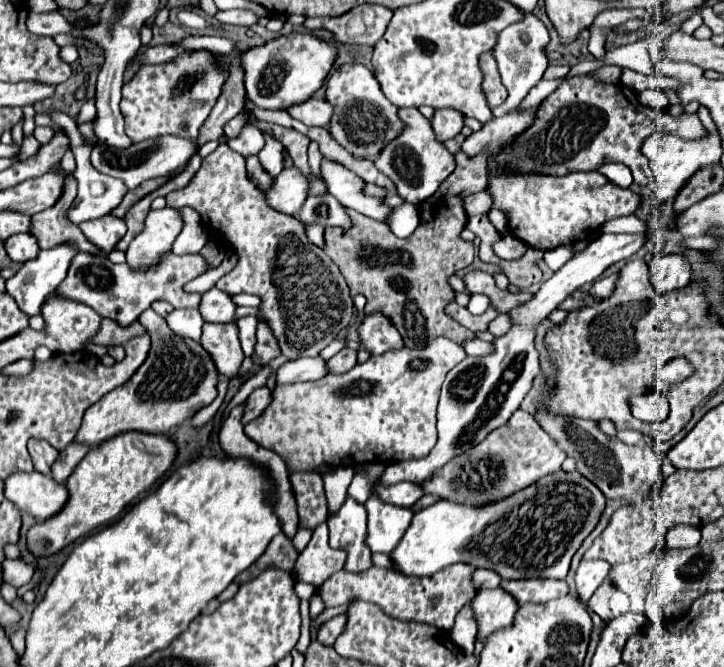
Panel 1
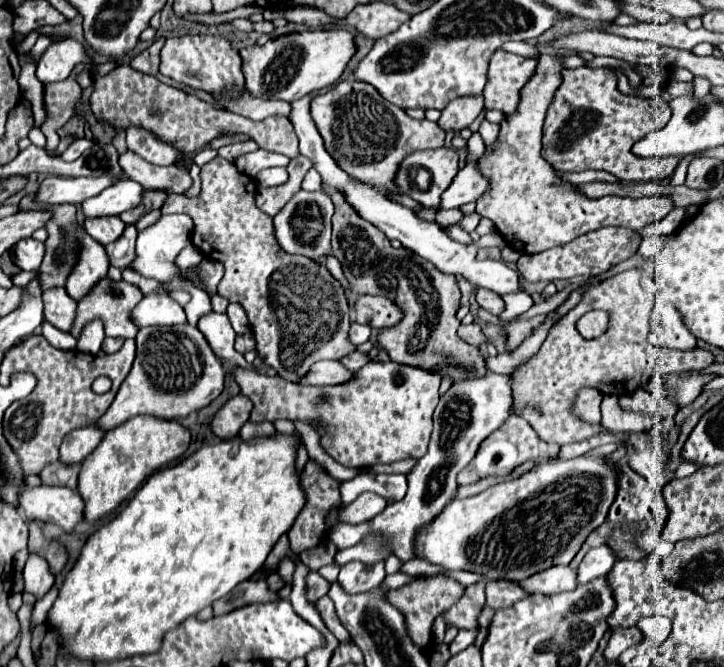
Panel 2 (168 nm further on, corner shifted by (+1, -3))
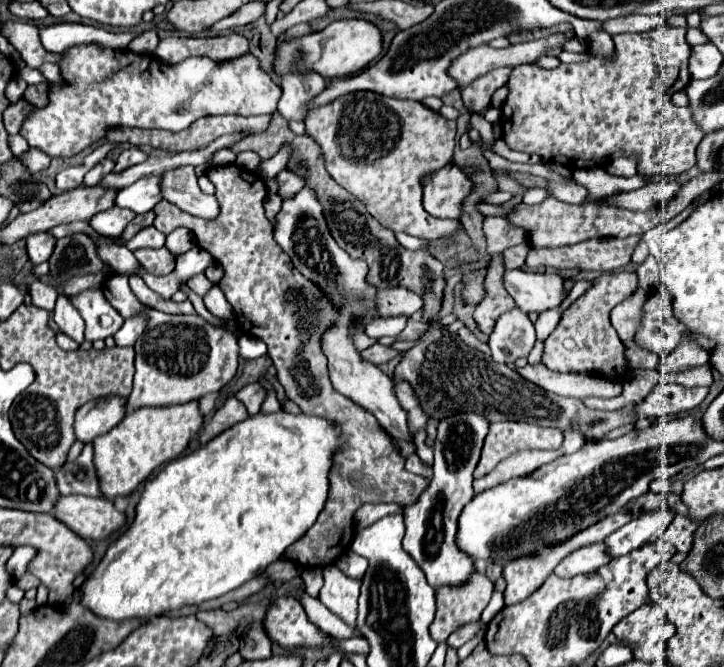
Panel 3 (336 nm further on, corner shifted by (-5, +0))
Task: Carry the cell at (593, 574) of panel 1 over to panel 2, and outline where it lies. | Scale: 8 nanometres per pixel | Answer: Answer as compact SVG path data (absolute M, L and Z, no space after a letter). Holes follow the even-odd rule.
M604 544L604 546L592 548L584 556L582 564L578 566L578 584L586 584L594 578L608 574L614 564L616 564L616 556L614 556L614 550L610 550L610 546Z

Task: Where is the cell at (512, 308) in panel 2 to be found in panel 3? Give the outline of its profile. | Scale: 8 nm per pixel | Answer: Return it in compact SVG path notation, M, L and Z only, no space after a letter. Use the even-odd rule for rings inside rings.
M518 307L500 315L494 331L490 333L490 353L498 363L514 363L518 357L526 357L536 341L534 323Z

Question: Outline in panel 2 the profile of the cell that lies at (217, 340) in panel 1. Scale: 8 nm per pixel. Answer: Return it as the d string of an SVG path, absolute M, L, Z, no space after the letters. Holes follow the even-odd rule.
M368 362L356 372L354 382L342 386L300 386L284 378L266 378L264 374L236 368L234 372L240 392L252 400L252 422L262 420L318 420L326 428L318 434L322 448L342 466L370 468L374 464L390 464L406 458L422 458L432 432L432 412L438 404L438 374L414 370L414 366L398 366L396 362Z

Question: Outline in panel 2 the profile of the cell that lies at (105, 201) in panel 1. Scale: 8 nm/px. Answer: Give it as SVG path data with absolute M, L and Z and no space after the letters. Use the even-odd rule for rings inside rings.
M122 180L116 186L110 186L110 190L104 190L102 194L82 202L82 208L86 218L114 216L138 206L142 202L142 194L144 188L138 182Z

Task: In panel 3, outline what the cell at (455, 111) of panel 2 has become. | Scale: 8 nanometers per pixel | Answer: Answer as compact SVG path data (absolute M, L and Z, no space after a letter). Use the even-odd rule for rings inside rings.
M510 67L490 71L490 73L478 77L476 81L472 81L468 87L464 87L462 89L464 109L468 113L482 113L482 111L486 111L490 107L490 99L494 95L494 91L506 85L510 71L512 71Z

